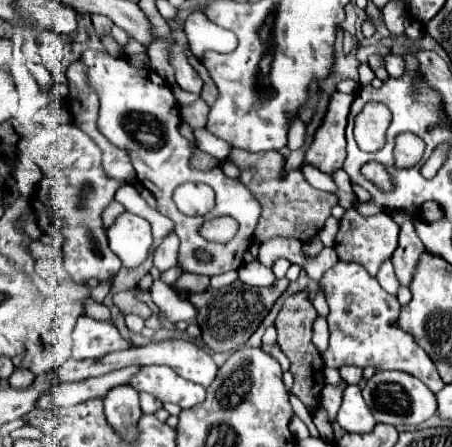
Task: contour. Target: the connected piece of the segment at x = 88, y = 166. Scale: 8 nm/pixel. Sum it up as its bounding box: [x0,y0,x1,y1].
[37,124,125,282]

